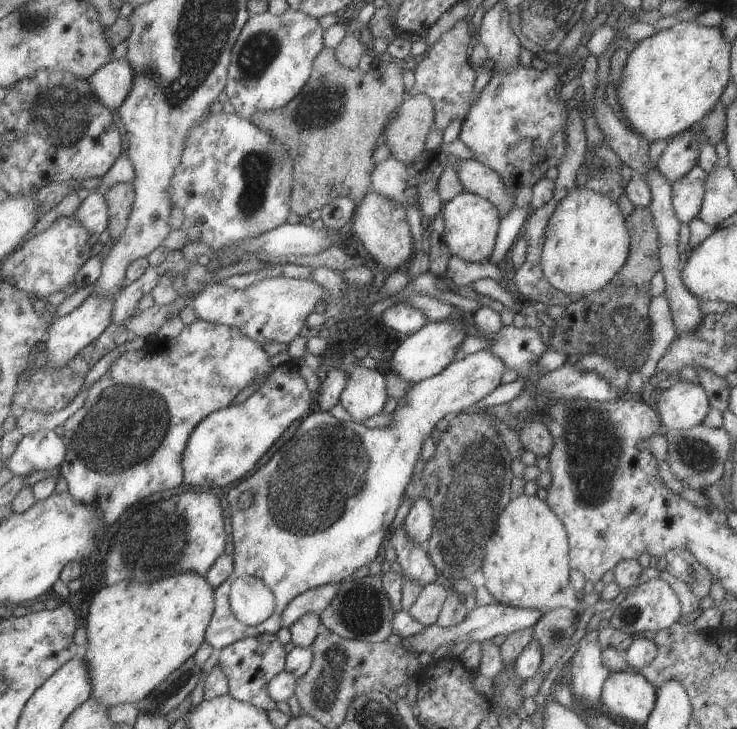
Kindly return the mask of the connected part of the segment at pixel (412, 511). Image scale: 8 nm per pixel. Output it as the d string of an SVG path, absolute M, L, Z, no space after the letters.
M417 497L410 505L404 517L403 526L407 536L424 549L433 530L434 520L432 506L425 497Z

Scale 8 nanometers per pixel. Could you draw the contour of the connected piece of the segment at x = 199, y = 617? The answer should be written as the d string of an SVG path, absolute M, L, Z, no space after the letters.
M192 572L172 574L150 583L135 583L133 588L125 582L116 584L102 587L91 598L85 624L86 645L80 648L87 669L90 697L106 709L125 702L135 704L192 657L204 641L204 632L214 607L214 589L203 577Z

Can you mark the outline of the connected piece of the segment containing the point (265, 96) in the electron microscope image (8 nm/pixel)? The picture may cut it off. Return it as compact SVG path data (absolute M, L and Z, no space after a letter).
M289 8L279 16L269 11L248 16L233 43L223 87L235 114L248 119L255 111L273 110L287 104L302 89L313 59L325 47L323 31L315 17Z

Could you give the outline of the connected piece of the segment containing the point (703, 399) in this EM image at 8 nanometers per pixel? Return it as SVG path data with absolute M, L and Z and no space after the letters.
M675 378L657 401L660 421L667 429L686 429L699 424L710 409L707 393L699 384Z

